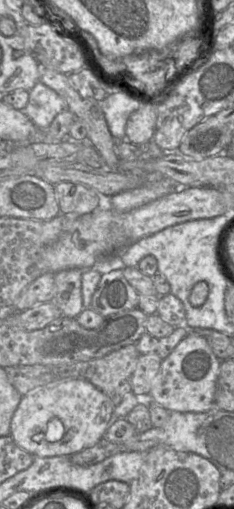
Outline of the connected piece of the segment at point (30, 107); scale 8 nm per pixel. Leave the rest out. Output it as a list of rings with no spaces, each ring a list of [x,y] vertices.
[[[37,82],[29,90],[28,103],[22,111],[40,131],[45,131],[55,116],[64,109],[65,100],[42,82]]]

